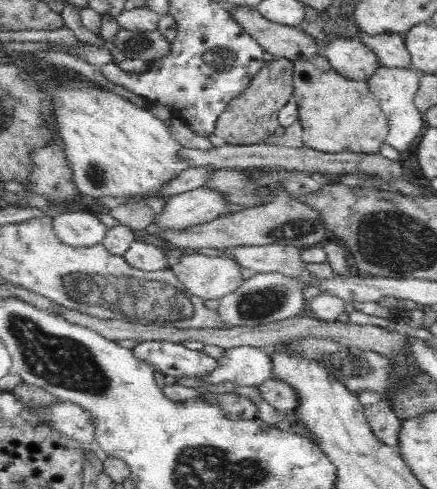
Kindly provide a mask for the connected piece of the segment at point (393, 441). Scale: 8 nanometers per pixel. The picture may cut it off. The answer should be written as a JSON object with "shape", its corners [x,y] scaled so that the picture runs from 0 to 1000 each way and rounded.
{"shape":[[[886,814],[872,822],[835,830],[835,849],[856,890],[888,912],[911,914],[911,888],[920,859],[902,845],[897,826]]]}

